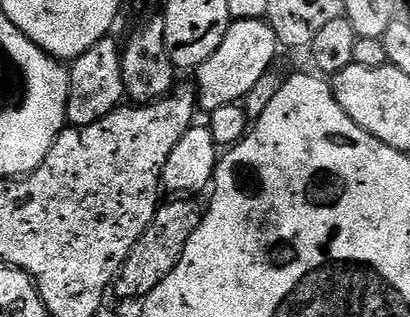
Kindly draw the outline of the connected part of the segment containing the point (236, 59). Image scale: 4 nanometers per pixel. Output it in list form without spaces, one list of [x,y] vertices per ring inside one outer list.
[[[261,19],[233,21],[222,40],[222,44],[218,44],[218,52],[214,52],[214,56],[210,56],[210,60],[206,60],[201,66],[195,67],[196,82],[194,81],[194,89],[199,109],[211,112],[226,104],[237,104],[247,98],[248,93],[254,88],[254,84],[258,84],[258,80],[262,80],[262,76],[266,76],[266,72],[273,69],[275,62],[272,61],[276,58],[276,48],[278,49],[276,34],[267,21]]]

